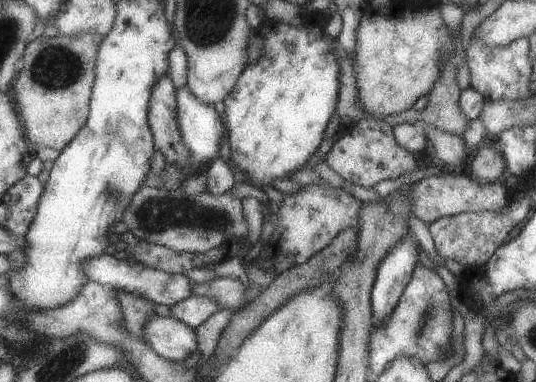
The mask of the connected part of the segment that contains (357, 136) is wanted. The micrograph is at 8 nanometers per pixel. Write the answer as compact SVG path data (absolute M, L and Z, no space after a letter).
M365 116L355 123L351 134L343 134L326 154L326 164L330 166L331 177L345 178L365 188L373 187L381 180L395 180L402 174L418 169L416 156L399 146L394 128L383 118Z

